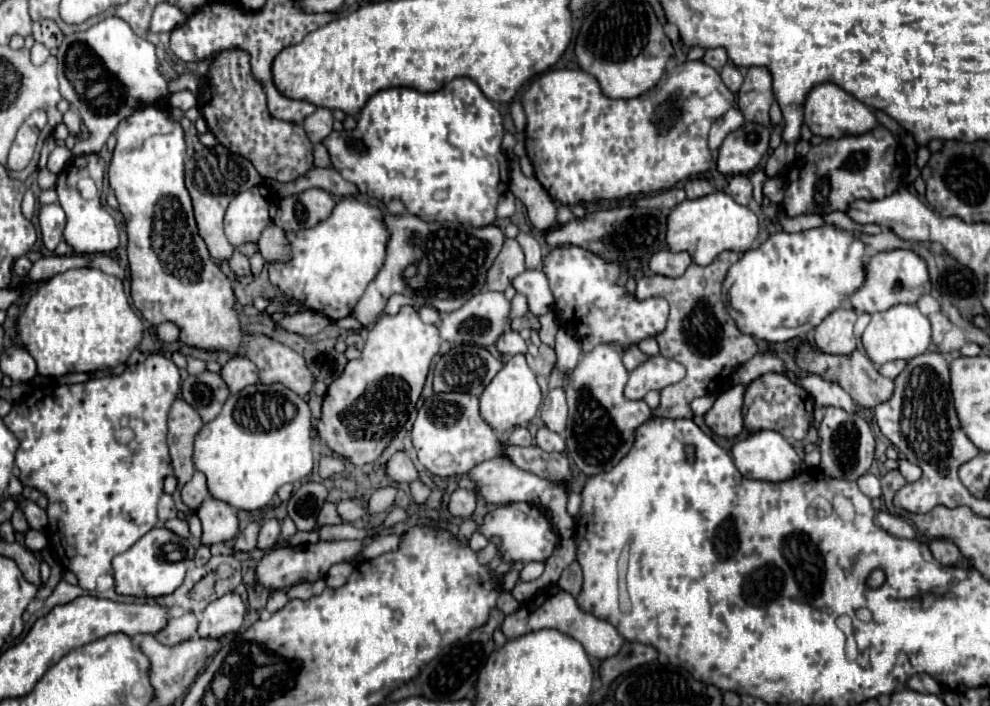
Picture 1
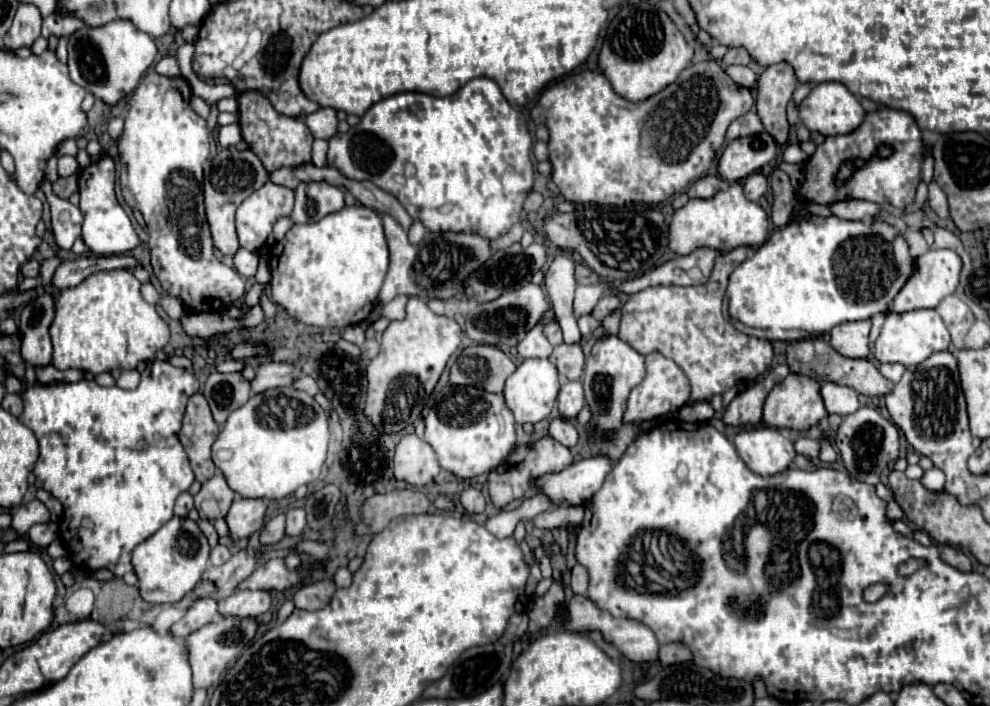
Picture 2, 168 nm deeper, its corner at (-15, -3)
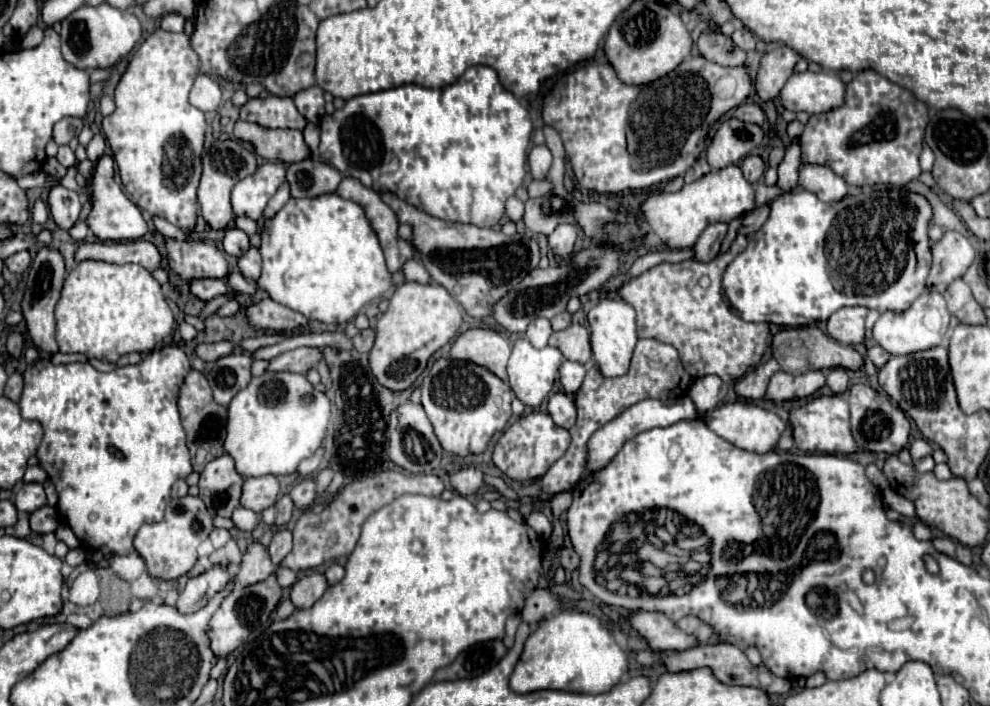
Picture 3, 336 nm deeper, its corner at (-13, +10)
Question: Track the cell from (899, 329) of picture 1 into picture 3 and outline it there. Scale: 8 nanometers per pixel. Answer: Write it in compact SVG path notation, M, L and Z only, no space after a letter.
M927 291L905 313L893 313L893 311L881 313L881 317L873 327L873 339L891 355L909 355L909 353L925 351L941 345L949 329L949 321L951 321L951 315L947 311L943 295L937 291Z

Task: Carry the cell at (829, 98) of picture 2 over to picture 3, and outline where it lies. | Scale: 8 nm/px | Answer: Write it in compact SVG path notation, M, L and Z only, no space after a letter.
M833 71L793 73L781 89L781 105L791 111L821 113L843 105L845 83Z

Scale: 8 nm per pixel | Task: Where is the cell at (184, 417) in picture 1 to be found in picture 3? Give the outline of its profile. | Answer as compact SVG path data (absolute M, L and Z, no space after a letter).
M191 369L179 389L179 401L177 401L177 409L181 415L181 423L183 429L187 433L187 447L191 453L191 463L193 463L193 471L201 473L201 469L215 457L223 455L223 441L225 441L225 427L227 427L227 409L217 405L213 401L209 383L205 379L205 375L201 371Z

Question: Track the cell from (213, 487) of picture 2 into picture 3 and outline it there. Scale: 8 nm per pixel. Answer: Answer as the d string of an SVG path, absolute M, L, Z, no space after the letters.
M223 453L221 457L209 461L201 471L199 479L199 497L205 501L209 513L215 517L231 517L239 507L243 487L243 475L235 471L231 455Z

